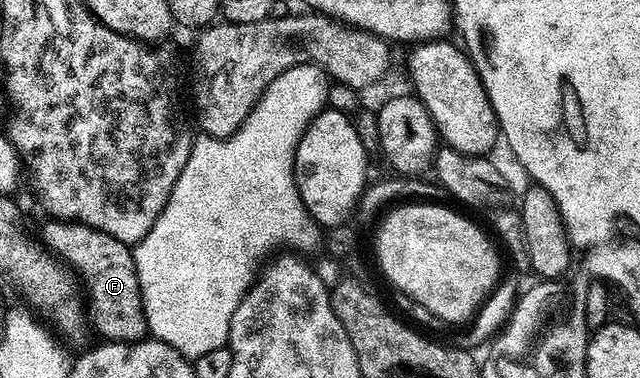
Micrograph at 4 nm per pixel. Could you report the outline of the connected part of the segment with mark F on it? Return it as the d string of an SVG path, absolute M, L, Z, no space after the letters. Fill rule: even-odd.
M48 220L42 238L50 250L78 273L86 289L91 327L93 324L104 342L142 342L149 337L133 247L114 240L114 236L106 236L106 232L59 220Z

